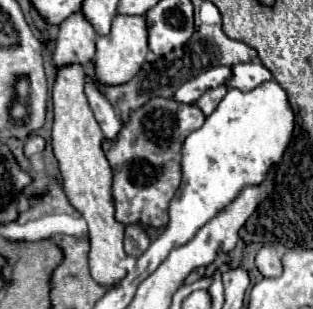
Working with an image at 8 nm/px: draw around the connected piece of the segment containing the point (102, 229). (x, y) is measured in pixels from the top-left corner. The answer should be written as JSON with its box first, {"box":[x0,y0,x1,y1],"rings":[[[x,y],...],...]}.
{"box":[53,65,127,287],"rings":[[[67,65],[57,71],[55,87],[53,87],[53,105],[55,105],[55,121],[53,121],[53,151],[59,161],[63,189],[69,203],[87,219],[89,225],[89,267],[93,279],[103,287],[115,287],[127,271],[121,267],[125,259],[123,251],[123,231],[125,227],[115,221],[115,205],[111,195],[113,169],[103,151],[103,133],[93,117],[93,111],[85,97],[85,73],[81,65]]]}

